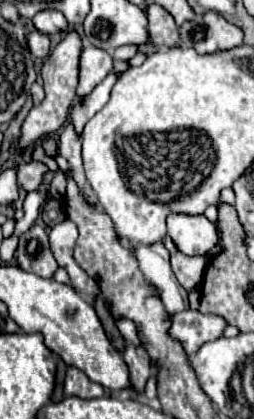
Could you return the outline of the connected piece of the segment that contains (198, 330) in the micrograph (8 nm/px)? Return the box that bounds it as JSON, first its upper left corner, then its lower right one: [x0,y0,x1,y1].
[170,299,226,358]

